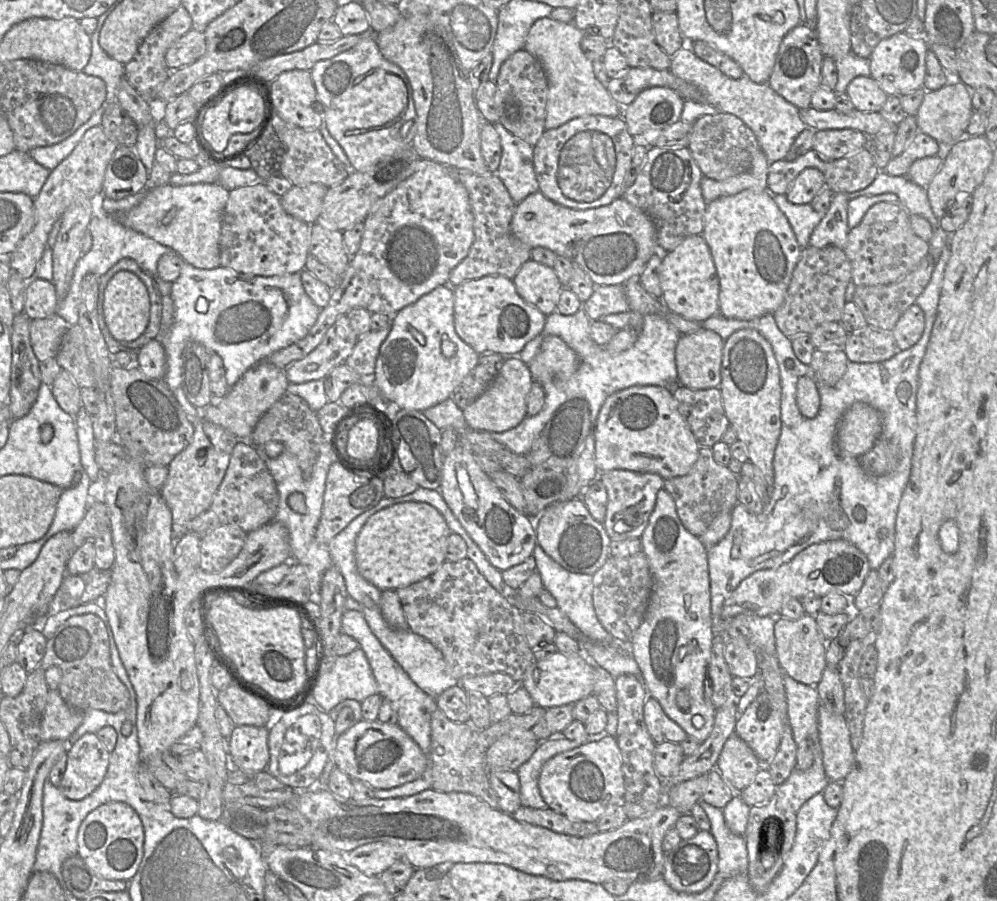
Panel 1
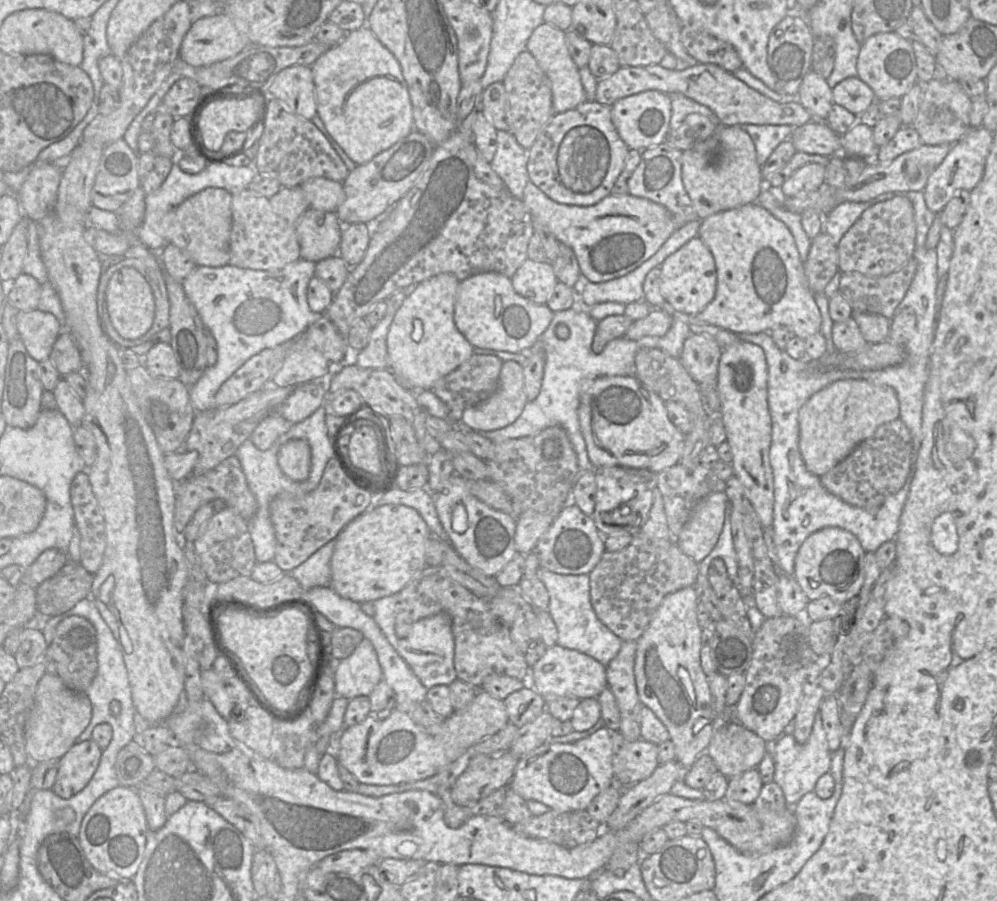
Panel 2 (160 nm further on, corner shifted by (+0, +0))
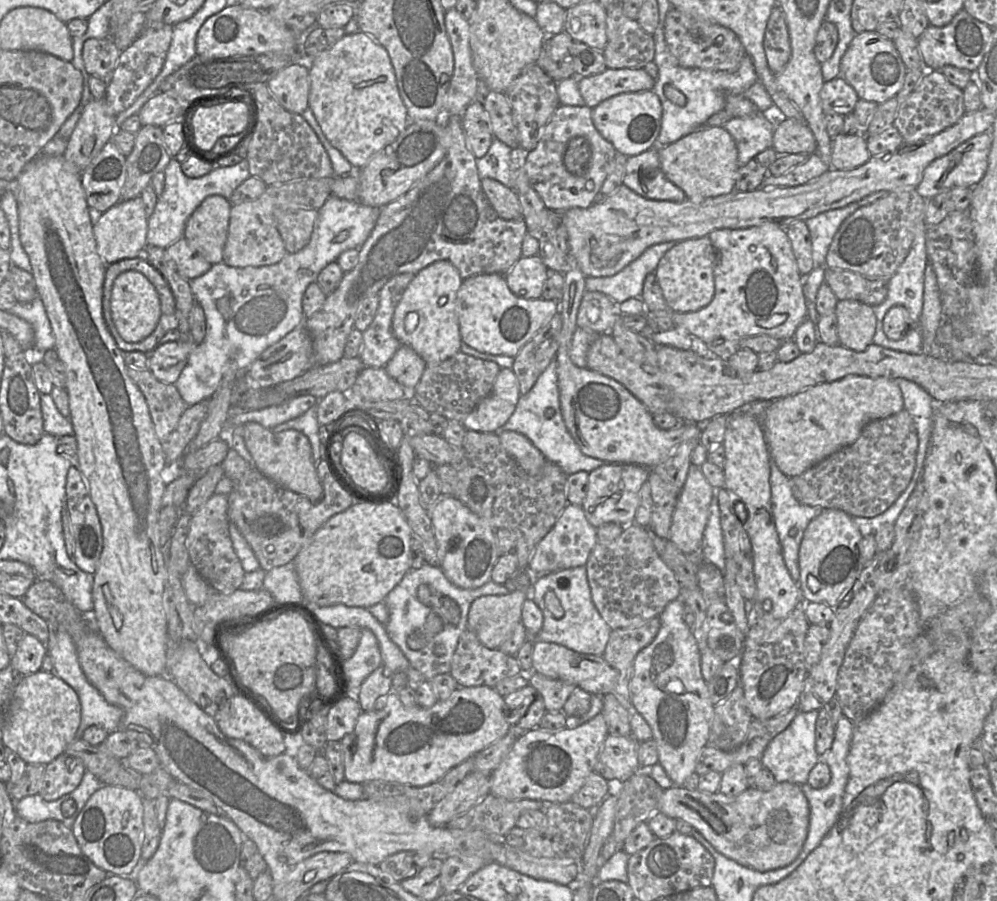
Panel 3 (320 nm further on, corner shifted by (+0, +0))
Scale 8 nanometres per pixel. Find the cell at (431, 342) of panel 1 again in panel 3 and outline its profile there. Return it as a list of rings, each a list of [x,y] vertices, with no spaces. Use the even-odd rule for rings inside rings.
[[[446,260],[436,261],[420,270],[406,288],[398,303],[392,330],[401,345],[412,348],[427,365],[437,365],[460,351],[462,344],[456,296],[463,279],[453,264]]]

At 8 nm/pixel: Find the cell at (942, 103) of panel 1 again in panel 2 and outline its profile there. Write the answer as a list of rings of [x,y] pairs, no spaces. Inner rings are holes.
[[[894,32],[879,33],[861,44],[857,77],[874,92],[876,100],[901,98],[917,82],[917,63],[912,42]]]

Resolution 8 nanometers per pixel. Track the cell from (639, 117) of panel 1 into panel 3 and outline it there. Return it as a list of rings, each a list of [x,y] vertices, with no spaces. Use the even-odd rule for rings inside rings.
[[[652,90],[626,92],[612,96],[591,108],[594,127],[609,141],[618,153],[627,157],[657,147],[661,127],[662,105]]]

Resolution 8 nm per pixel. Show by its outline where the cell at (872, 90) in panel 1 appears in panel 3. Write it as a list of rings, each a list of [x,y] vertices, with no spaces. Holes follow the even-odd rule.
[[[841,76],[824,82],[820,100],[825,115],[838,113],[846,116],[853,112],[859,96],[855,89]]]

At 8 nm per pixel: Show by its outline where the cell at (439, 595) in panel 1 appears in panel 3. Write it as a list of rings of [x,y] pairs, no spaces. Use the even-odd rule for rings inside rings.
[[[468,629],[461,633],[450,670],[459,687],[494,688],[500,681],[518,676],[520,672],[516,655],[485,647]]]

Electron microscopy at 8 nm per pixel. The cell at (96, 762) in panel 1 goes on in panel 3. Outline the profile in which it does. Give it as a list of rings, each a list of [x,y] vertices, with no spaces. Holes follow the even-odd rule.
[[[62,753],[45,765],[39,795],[46,801],[57,800],[74,791],[85,772],[86,768],[80,758]]]

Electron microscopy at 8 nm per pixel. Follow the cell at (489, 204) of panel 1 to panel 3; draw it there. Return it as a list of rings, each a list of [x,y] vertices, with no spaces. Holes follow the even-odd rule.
[[[443,115],[445,127],[444,158],[424,178],[405,194],[380,208],[379,218],[360,248],[356,266],[344,273],[338,288],[329,294],[323,307],[305,319],[303,325],[312,340],[314,366],[337,362],[344,356],[346,342],[362,301],[378,295],[383,286],[394,276],[403,273],[417,274],[430,264],[446,260],[455,266],[462,279],[485,273],[506,274],[522,257],[521,246],[527,228],[522,217],[505,220],[497,215],[481,187],[476,158],[471,153],[462,126],[461,115]]]

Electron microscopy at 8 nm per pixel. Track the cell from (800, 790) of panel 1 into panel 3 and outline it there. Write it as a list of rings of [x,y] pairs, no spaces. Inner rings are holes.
[[[819,710],[799,712],[791,724],[777,735],[766,747],[761,762],[774,776],[777,783],[790,782],[803,785],[808,781],[812,768],[821,760],[816,752],[816,720]]]

